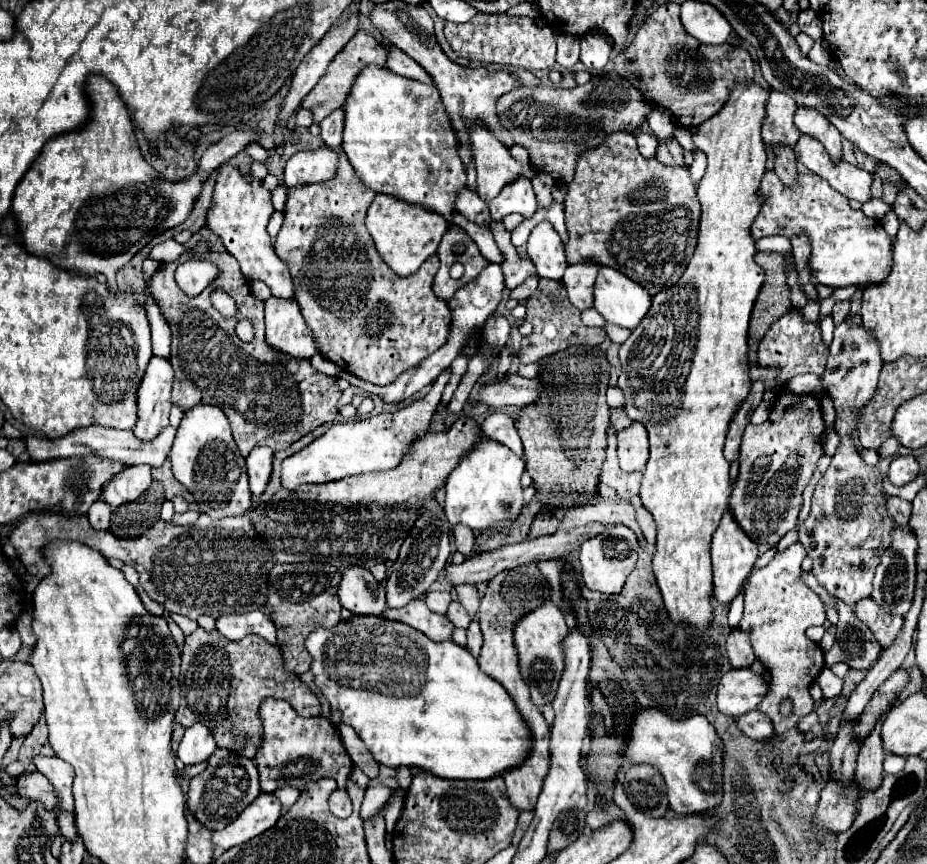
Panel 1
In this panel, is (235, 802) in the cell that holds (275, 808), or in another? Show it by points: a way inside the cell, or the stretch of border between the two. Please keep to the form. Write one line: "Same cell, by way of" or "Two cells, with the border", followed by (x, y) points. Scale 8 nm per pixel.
Two cells, with the border (212, 832), (224, 829), (231, 821), (233, 821), (234, 818), (237, 818), (245, 810), (245, 807), (248, 807), (259, 796), (259, 793), (262, 792)

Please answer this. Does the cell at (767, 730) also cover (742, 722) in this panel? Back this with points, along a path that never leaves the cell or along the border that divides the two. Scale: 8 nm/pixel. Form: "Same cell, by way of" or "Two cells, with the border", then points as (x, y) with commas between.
Same cell, by way of (752, 732)

